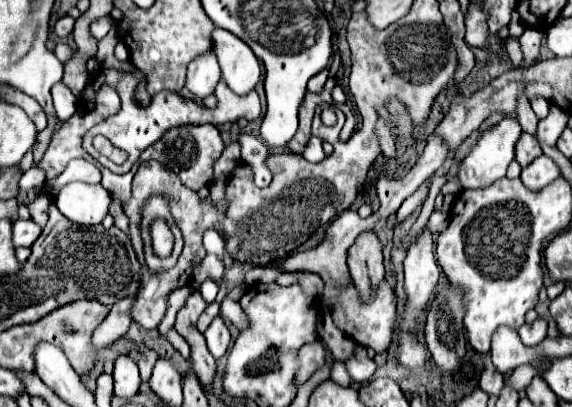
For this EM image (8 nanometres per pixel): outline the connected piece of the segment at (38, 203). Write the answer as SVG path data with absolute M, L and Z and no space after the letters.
M39 194L37 198L33 198L29 202L31 220L35 220L39 226L45 226L45 222L47 222L47 206L49 204L51 204L51 198L47 194Z

